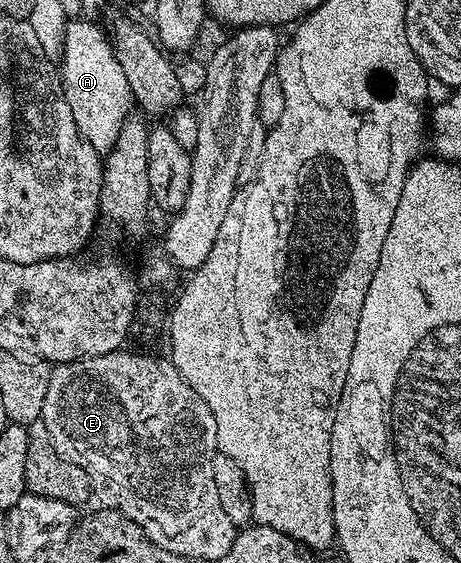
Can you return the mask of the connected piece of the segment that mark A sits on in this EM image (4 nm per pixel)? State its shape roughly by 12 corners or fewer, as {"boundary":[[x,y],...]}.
{"boundary":[[91,19],[68,20],[63,94],[103,155],[132,112],[129,79]]}

